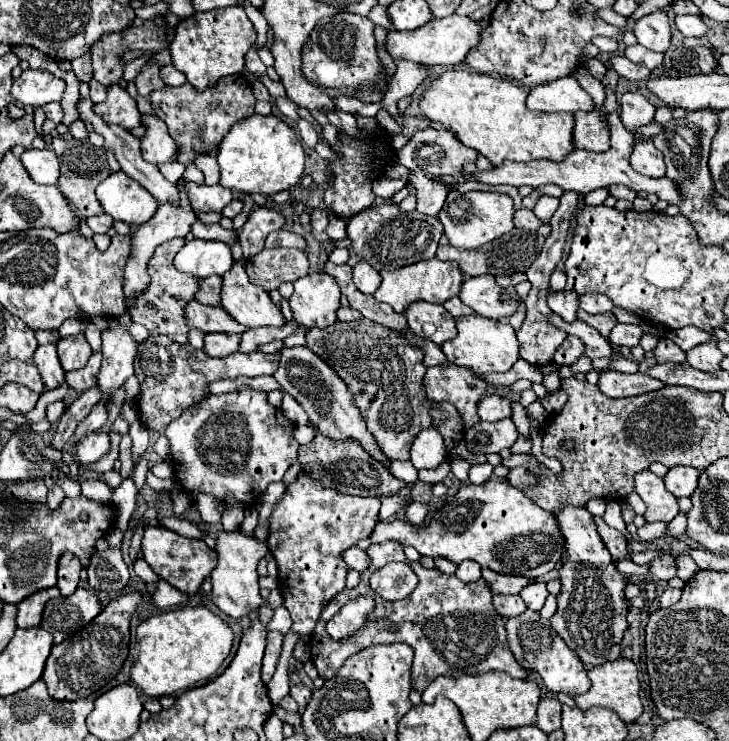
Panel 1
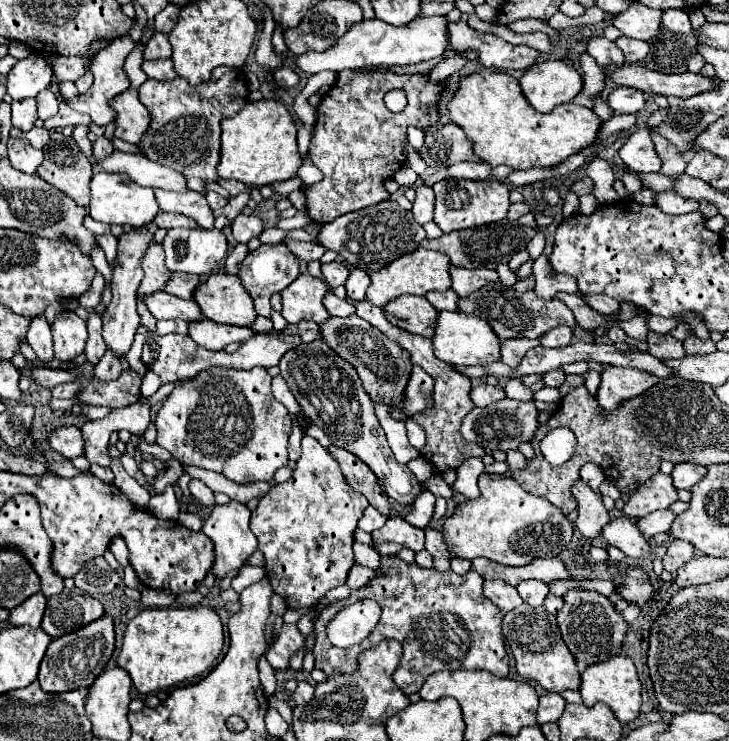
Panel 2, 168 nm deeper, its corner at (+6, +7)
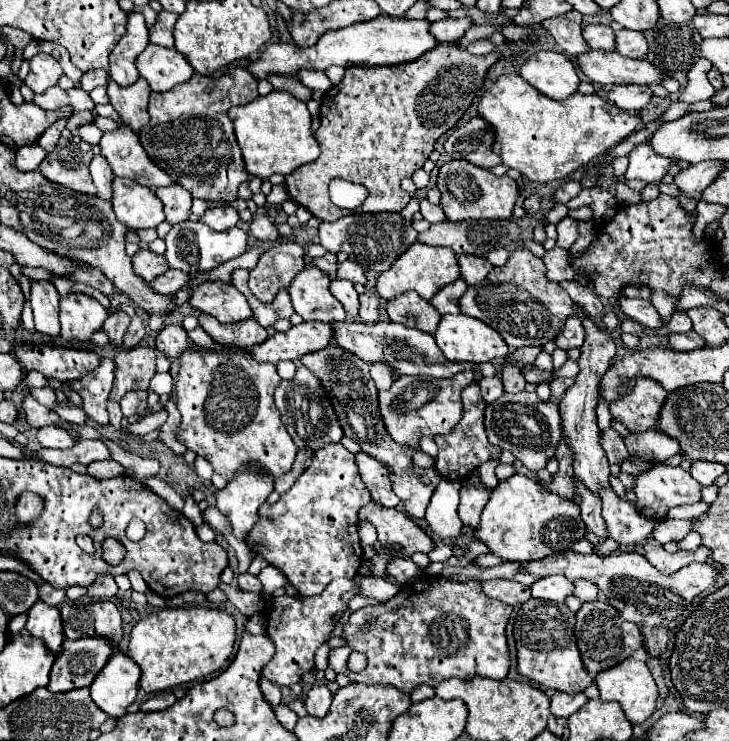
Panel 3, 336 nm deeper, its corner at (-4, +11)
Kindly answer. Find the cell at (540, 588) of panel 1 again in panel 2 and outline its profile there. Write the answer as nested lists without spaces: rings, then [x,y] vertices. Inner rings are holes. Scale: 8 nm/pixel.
[[[522,581],[518,587],[520,597],[530,605],[530,607],[538,607],[544,603],[546,595],[550,593],[548,585],[544,581]]]

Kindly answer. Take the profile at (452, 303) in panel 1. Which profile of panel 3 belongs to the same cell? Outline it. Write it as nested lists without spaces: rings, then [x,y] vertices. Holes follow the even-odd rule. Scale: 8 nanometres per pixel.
[[[462,279],[450,283],[450,285],[444,285],[434,297],[432,297],[432,305],[438,309],[440,315],[446,315],[446,313],[460,313],[460,307],[458,307],[458,299],[464,295],[466,291],[466,283]]]

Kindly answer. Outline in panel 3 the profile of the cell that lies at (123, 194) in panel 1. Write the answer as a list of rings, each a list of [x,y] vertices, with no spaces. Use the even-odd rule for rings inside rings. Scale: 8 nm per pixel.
[[[122,177],[112,181],[112,209],[116,219],[134,231],[156,227],[164,221],[162,201],[158,201],[156,193]]]

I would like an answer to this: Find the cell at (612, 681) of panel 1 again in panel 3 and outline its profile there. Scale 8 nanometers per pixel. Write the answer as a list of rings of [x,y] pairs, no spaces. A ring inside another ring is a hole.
[[[628,657],[622,663],[606,669],[606,671],[600,671],[596,675],[596,685],[598,685],[598,691],[600,691],[600,699],[602,701],[618,701],[630,723],[642,723],[654,713],[658,689],[656,689],[656,683],[654,683],[652,673],[648,671],[646,663],[640,661],[640,659]]]

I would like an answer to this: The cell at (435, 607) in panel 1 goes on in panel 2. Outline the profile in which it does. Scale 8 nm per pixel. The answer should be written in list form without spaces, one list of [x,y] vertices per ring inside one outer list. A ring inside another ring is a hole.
[[[396,555],[382,557],[380,571],[384,575],[370,581],[366,587],[352,591],[348,601],[334,601],[332,607],[320,611],[314,625],[316,631],[316,669],[326,675],[350,675],[358,669],[358,653],[370,649],[386,639],[394,639],[402,645],[402,659],[394,671],[394,683],[402,693],[418,693],[422,683],[436,671],[458,671],[458,669],[486,669],[496,677],[508,677],[508,655],[502,639],[502,617],[504,613],[484,597],[482,577],[476,571],[456,575],[452,571],[438,573],[436,569],[422,569],[416,563],[408,565]],[[358,599],[374,599],[382,607],[382,617],[368,639],[350,649],[334,647],[326,637],[326,625],[332,613],[338,613],[342,605]]]

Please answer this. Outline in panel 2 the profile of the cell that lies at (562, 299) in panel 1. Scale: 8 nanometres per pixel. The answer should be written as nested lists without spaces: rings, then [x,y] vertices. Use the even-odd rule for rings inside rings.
[[[540,255],[540,257],[534,261],[532,275],[534,275],[534,279],[536,279],[534,293],[536,293],[538,297],[542,297],[542,299],[552,299],[558,291],[578,293],[576,279],[574,279],[574,277],[568,277],[568,275],[562,275],[562,273],[552,271],[546,255]]]

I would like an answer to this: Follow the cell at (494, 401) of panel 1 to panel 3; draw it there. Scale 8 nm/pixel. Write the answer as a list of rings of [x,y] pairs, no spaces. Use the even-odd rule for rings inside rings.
[[[490,377],[490,379],[480,379],[480,391],[482,391],[482,397],[486,403],[490,401],[496,401],[498,397],[504,395],[504,385],[502,385],[502,379],[500,377]]]

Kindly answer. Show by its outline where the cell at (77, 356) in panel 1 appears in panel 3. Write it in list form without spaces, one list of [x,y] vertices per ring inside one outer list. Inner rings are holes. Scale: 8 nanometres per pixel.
[[[70,293],[60,299],[60,323],[64,341],[88,341],[108,317],[106,309],[88,295]]]

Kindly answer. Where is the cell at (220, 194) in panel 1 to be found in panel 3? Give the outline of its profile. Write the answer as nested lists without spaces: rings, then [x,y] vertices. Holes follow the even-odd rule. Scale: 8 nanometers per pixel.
[[[126,125],[112,133],[104,133],[100,139],[100,151],[108,159],[116,177],[128,177],[150,189],[174,185],[172,177],[146,155],[138,135]]]

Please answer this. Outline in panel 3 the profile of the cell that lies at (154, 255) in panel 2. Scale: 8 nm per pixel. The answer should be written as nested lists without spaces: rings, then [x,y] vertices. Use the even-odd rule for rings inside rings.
[[[140,249],[136,257],[132,257],[132,265],[134,265],[134,271],[146,281],[152,281],[154,277],[168,271],[168,263],[164,255],[158,255],[150,249]]]

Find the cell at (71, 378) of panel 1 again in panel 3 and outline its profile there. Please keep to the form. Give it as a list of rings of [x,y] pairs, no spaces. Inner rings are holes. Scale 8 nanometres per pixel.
[[[116,311],[116,313],[106,317],[106,321],[102,325],[102,331],[108,335],[110,345],[114,345],[114,347],[122,345],[122,337],[124,337],[124,331],[126,331],[128,323],[130,323],[130,317],[122,311]]]

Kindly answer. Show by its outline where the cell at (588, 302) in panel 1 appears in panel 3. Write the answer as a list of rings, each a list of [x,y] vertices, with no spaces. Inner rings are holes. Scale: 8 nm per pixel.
[[[620,297],[620,299],[618,299],[618,311],[620,311],[624,317],[634,319],[636,323],[644,325],[646,329],[662,327],[662,319],[660,319],[658,311],[654,309],[654,305],[652,305],[650,301]]]

